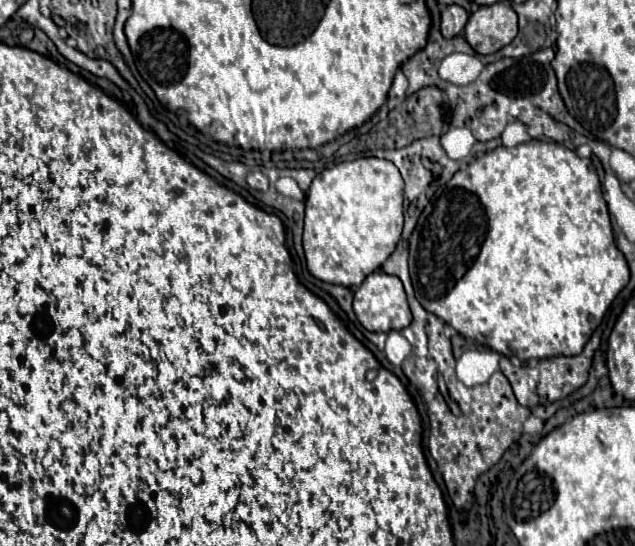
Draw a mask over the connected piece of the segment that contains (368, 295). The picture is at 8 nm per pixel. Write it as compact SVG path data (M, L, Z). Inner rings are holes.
M375 271L375 273L367 275L367 279L359 285L359 289L355 291L353 309L355 309L359 323L367 331L383 331L383 333L393 331L393 329L401 331L401 329L409 327L409 323L411 323L411 311L407 305L407 295L405 295L401 279L395 275L387 275L383 271Z

